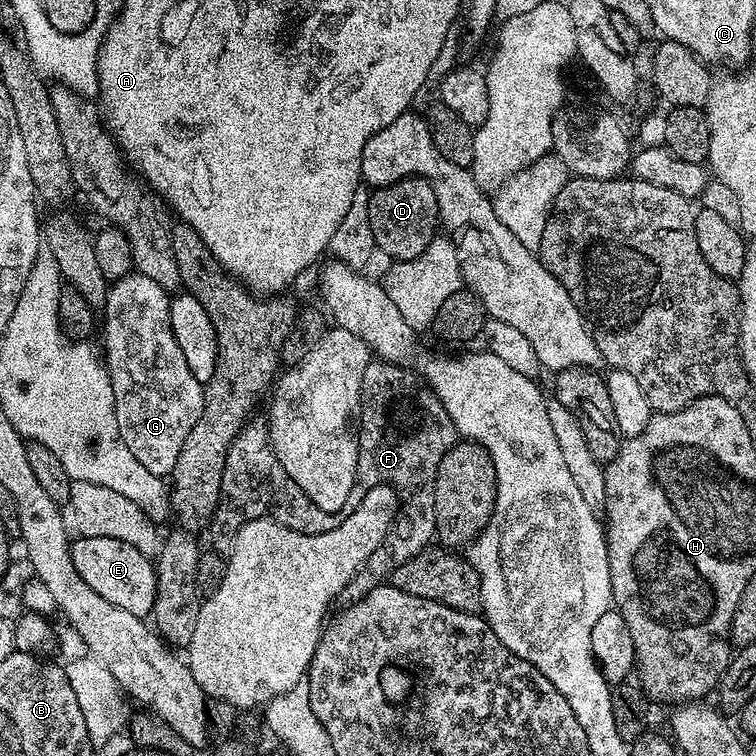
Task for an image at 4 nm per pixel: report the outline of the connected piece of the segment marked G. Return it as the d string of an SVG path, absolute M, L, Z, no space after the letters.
M133 270L120 280L111 281L108 296L102 305L102 311L104 311L104 316L102 312L104 348L108 351L106 367L114 390L114 406L116 407L120 436L124 439L124 444L130 450L130 454L134 454L134 458L138 458L138 462L142 462L142 466L146 466L146 470L150 470L150 474L161 478L167 477L174 470L174 466L178 462L178 454L182 450L182 442L186 442L186 434L190 434L190 430L194 430L194 422L198 422L198 418L204 413L204 385L198 382L198 378L194 378L194 374L190 372L190 366L186 366L182 346L178 346L178 342L174 338L174 330L170 326L170 314L168 313L169 303L170 296L165 288L158 286L158 282L154 282L154 278L146 278L140 272Z

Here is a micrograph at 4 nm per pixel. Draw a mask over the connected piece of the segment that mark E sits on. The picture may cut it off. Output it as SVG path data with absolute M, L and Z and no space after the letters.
M84 536L79 539L73 539L70 547L74 570L78 570L82 582L96 594L102 594L106 602L114 602L114 606L122 606L122 610L130 610L135 616L147 617L156 597L156 566L150 557L118 538Z

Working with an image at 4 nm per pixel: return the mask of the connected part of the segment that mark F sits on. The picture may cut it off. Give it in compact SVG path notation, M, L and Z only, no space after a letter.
M387 362L366 366L360 387L358 405L358 470L359 483L364 486L391 484L396 490L398 511L388 537L377 546L374 554L350 578L342 593L345 601L360 600L366 593L379 588L402 562L414 558L429 547L436 536L434 514L434 482L438 462L458 442L458 433L446 406L432 393L419 375L408 373L407 367Z

